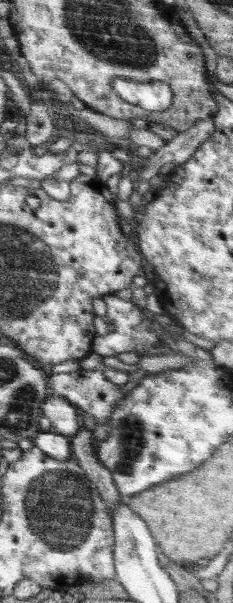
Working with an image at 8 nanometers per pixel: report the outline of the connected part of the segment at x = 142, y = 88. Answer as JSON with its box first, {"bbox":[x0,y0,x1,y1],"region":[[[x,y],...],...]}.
{"bbox":[113,78,173,111],"region":[[[121,78],[113,81],[113,88],[125,101],[151,111],[163,111],[172,104],[173,92],[168,81],[138,82]]]}

